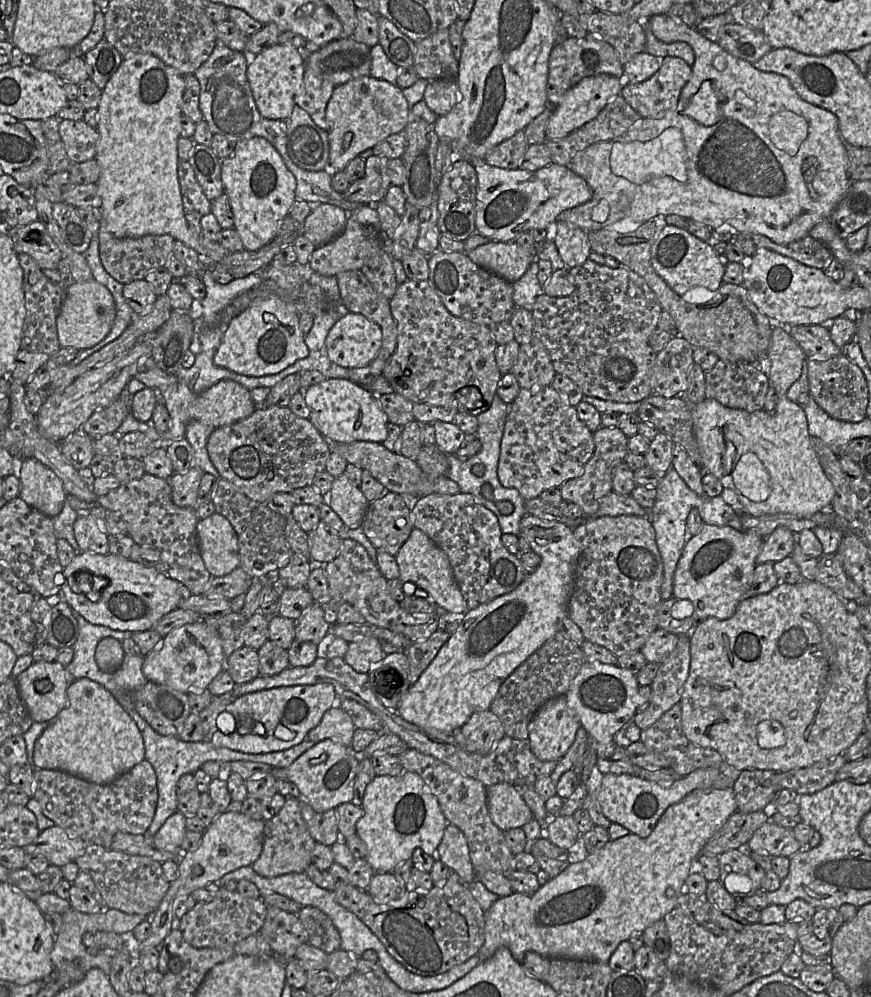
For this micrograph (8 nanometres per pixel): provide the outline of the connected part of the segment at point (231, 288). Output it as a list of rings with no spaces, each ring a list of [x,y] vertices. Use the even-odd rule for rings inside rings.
[[[204,270],[200,279],[206,288],[206,295],[201,300],[195,300],[195,306],[188,313],[193,321],[205,319],[208,322],[216,320],[228,304],[239,294],[259,286],[264,279],[258,273],[252,273],[243,278],[234,278],[228,284],[217,283],[210,270]]]

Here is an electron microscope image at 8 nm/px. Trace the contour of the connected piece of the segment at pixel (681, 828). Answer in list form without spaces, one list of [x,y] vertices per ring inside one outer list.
[[[696,789],[669,806],[646,838],[630,833],[610,840],[582,861],[570,863],[534,893],[500,897],[485,913],[484,943],[477,953],[480,963],[490,959],[500,947],[506,947],[519,963],[525,953],[533,951],[551,958],[607,964],[621,942],[628,941],[632,935],[641,935],[647,927],[676,907],[678,897],[685,892],[685,881],[695,868],[696,858],[704,845],[736,811],[733,789]]]

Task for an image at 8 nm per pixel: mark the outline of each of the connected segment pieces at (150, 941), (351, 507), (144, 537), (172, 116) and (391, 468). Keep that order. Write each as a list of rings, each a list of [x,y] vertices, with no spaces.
[[[226,811],[213,820],[203,832],[199,847],[194,851],[184,852],[179,860],[178,877],[171,883],[157,910],[152,914],[151,933],[139,943],[140,953],[144,949],[161,946],[165,937],[176,927],[179,920],[174,911],[180,897],[192,894],[243,866],[251,866],[259,858],[263,848],[264,825],[263,819],[253,819],[242,812]]]
[[[345,473],[335,477],[330,492],[324,496],[348,528],[361,527],[370,502]]]
[[[145,474],[98,497],[97,504],[115,512],[126,524],[128,535],[136,544],[150,546],[160,552],[167,564],[167,576],[186,588],[190,595],[202,595],[208,588],[212,575],[206,569],[200,554],[196,527],[199,518],[195,508],[183,508],[172,501],[168,479]]]
[[[135,54],[126,56],[117,71],[112,75],[106,84],[105,88],[102,90],[102,96],[100,103],[97,107],[98,109],[98,124],[97,131],[99,133],[99,138],[96,142],[96,155],[95,159],[98,162],[100,168],[100,177],[96,182],[98,184],[99,194],[102,197],[102,205],[99,209],[96,209],[100,217],[100,225],[104,225],[106,231],[111,233],[117,238],[123,237],[140,237],[144,235],[163,235],[168,234],[172,236],[175,240],[181,241],[188,247],[194,249],[198,254],[202,255],[203,265],[206,263],[206,267],[210,263],[218,263],[225,256],[228,255],[228,251],[223,248],[217,241],[211,241],[206,239],[201,233],[196,233],[189,228],[188,223],[185,219],[180,186],[177,175],[177,166],[179,159],[177,156],[177,140],[181,128],[181,116],[182,116],[182,97],[184,93],[184,75],[178,70],[167,66],[158,57],[152,54]]]
[[[328,438],[325,440],[331,452],[339,454],[350,464],[368,470],[375,479],[385,486],[388,492],[402,494],[409,500],[432,493],[457,494],[460,492],[459,485],[447,476],[441,476],[435,480],[427,479],[415,460],[390,451],[382,443],[370,441],[341,443]]]

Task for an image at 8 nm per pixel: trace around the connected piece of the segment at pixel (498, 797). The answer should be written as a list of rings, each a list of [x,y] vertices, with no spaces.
[[[512,784],[491,785],[487,787],[486,794],[490,817],[503,832],[522,828],[534,818],[533,812]]]

